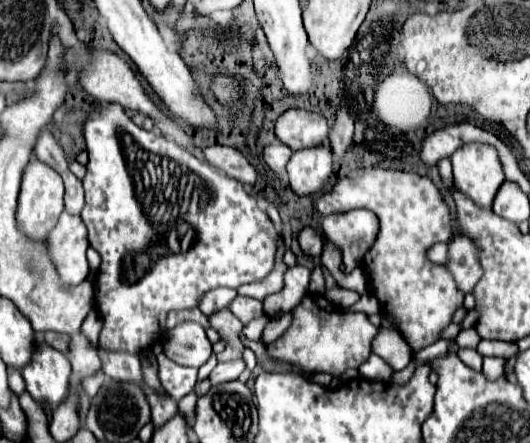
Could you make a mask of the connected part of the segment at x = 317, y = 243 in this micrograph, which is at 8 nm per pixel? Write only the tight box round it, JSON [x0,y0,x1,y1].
[298,226,322,256]

